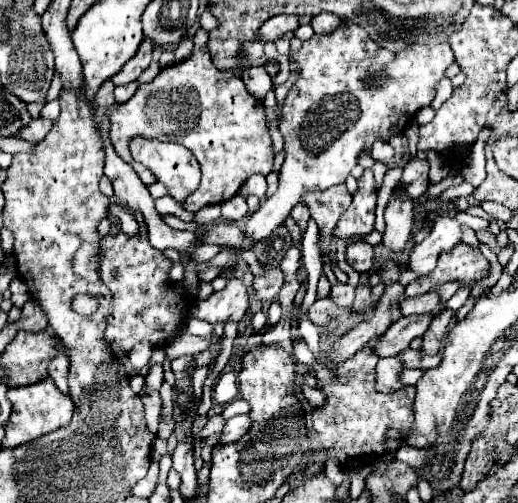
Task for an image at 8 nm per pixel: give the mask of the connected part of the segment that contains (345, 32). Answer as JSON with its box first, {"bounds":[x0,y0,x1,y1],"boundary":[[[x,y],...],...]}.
{"bounds":[245,21,455,241],"boundary":[[[341,21],[337,31],[331,35],[313,35],[309,41],[303,41],[301,49],[289,55],[289,63],[299,67],[299,77],[283,101],[283,115],[279,123],[279,131],[285,137],[285,161],[279,171],[277,191],[261,203],[261,207],[245,225],[245,235],[249,235],[253,241],[271,235],[275,227],[283,225],[289,217],[289,211],[305,193],[317,193],[345,183],[361,153],[371,151],[377,139],[389,141],[393,135],[403,133],[409,119],[419,109],[431,105],[435,97],[435,85],[445,77],[447,67],[455,63],[455,59],[449,43],[413,43],[403,51],[389,51],[377,45],[361,25],[353,21]]]}

